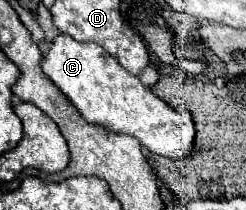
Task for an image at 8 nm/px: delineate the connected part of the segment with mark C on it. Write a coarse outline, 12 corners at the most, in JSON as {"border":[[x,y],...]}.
{"border":[[58,34],[42,70],[86,122],[186,158],[192,114],[94,42]]}

